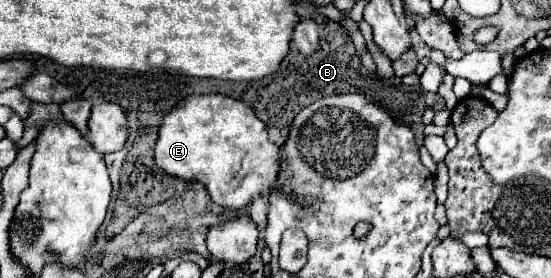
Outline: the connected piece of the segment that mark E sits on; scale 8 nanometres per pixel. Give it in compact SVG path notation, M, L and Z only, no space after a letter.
M192 95L176 105L160 125L154 159L156 165L172 177L204 183L212 201L230 211L242 211L254 197L280 189L280 147L268 139L268 125L254 115L250 105L224 95Z

